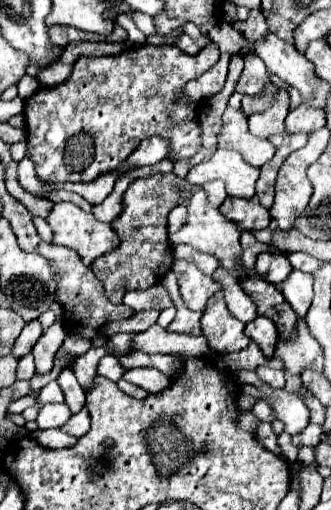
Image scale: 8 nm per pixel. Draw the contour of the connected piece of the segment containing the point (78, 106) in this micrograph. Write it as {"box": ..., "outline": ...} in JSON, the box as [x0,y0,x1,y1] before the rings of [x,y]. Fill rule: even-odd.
{"box":[25,42,219,182],"outline":[[[209,42],[197,56],[189,56],[185,52],[181,52],[177,46],[151,46],[151,44],[143,44],[135,50],[125,50],[117,56],[101,56],[101,58],[79,58],[73,66],[73,74],[69,76],[69,80],[65,80],[63,84],[59,86],[53,86],[53,88],[39,88],[29,100],[25,100],[25,126],[27,126],[27,156],[35,162],[35,172],[37,176],[43,180],[43,182],[93,182],[95,178],[99,178],[101,174],[107,174],[115,168],[119,168],[129,156],[131,152],[139,146],[139,142],[143,138],[149,138],[149,136],[161,136],[161,138],[167,138],[171,140],[171,146],[173,146],[173,152],[171,152],[171,160],[179,160],[179,158],[189,158],[193,156],[199,146],[201,146],[201,138],[199,138],[199,124],[197,124],[197,114],[195,114],[195,106],[185,106],[181,100],[181,88],[185,82],[193,80],[193,78],[199,78],[205,70],[209,70],[215,62],[219,60],[219,48]]]}

